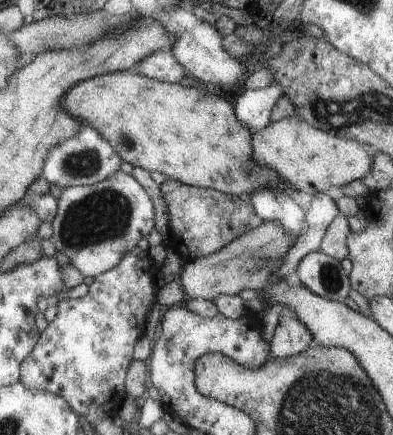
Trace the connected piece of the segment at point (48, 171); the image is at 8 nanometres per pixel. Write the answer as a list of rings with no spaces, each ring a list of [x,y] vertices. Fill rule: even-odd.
[[[83,124],[82,129],[72,137],[49,149],[41,176],[62,190],[72,186],[89,186],[118,171],[122,162],[122,158],[109,141],[106,141],[92,125]]]

